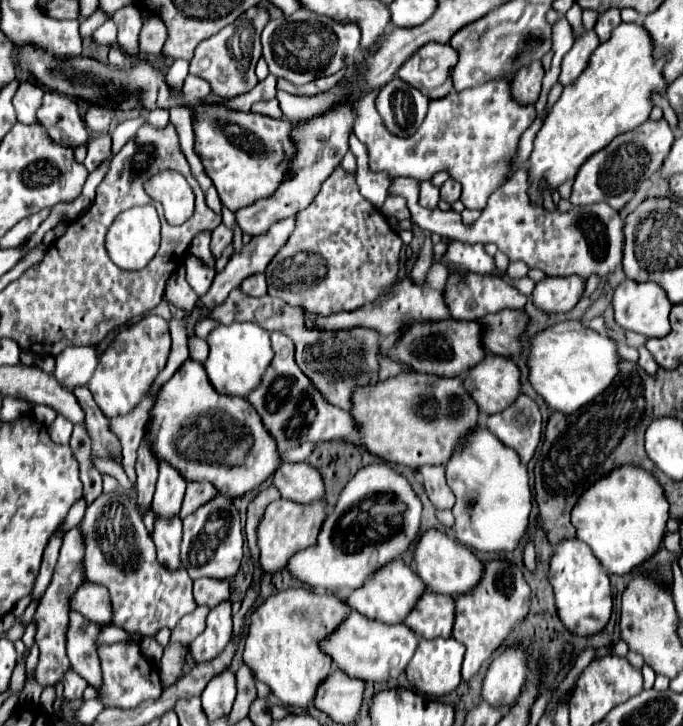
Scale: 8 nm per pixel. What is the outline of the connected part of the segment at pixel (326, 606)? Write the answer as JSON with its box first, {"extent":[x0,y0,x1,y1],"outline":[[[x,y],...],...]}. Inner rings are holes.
{"extent":[244,588,350,708],"outline":[[[290,588],[284,592],[278,592],[260,604],[254,614],[250,616],[250,630],[246,636],[246,646],[244,646],[244,664],[248,664],[256,678],[264,684],[268,684],[278,700],[282,700],[286,706],[298,706],[306,708],[314,700],[314,692],[318,686],[330,676],[332,672],[332,660],[320,650],[320,642],[346,620],[350,612],[350,606],[340,600],[336,594],[316,594],[306,588]]]}

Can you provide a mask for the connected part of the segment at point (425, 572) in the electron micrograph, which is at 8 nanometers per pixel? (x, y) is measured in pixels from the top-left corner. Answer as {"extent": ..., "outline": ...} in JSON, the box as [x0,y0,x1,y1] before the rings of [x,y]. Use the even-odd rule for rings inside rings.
{"extent":[414,530,484,596],"outline":[[[428,530],[422,534],[414,550],[414,562],[416,562],[416,572],[428,584],[428,590],[448,596],[460,596],[472,592],[474,586],[478,586],[478,580],[482,580],[484,572],[484,564],[476,558],[472,550],[468,550],[456,540],[450,540],[440,530]]]}

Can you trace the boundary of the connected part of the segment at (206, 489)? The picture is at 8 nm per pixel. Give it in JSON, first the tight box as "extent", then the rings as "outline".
{"extent":[180,482,218,518],"outline":[[[188,482],[184,504],[180,510],[180,518],[186,518],[190,512],[194,512],[198,506],[206,504],[218,494],[218,490],[210,482]]]}

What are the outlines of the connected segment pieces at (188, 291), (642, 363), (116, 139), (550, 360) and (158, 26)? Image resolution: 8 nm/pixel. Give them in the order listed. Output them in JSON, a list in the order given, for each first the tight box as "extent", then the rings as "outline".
[{"extent":[164,266,198,312],"outline":[[[178,266],[178,268],[172,272],[172,276],[170,276],[168,284],[166,284],[166,294],[164,294],[164,298],[166,298],[168,302],[176,304],[180,310],[192,312],[198,296],[194,294],[194,290],[192,290],[192,288],[188,286],[188,282],[186,282],[184,266]]]},{"extent":[638,348,658,376],"outline":[[[638,348],[638,352],[640,352],[638,366],[640,366],[640,368],[644,368],[644,370],[646,370],[650,376],[654,376],[654,374],[656,374],[656,370],[658,370],[658,364],[654,362],[652,354],[648,352],[648,348]]]},{"extent":[112,110,147,156],"outline":[[[142,110],[142,113],[138,118],[134,120],[126,120],[126,122],[120,122],[116,126],[116,130],[112,132],[112,156],[116,156],[120,152],[120,148],[136,134],[136,130],[146,122],[147,111]]]},{"extent":[530,320,620,414],"outline":[[[578,320],[554,324],[546,332],[536,334],[530,344],[530,384],[546,400],[550,410],[558,410],[562,414],[576,412],[580,406],[602,394],[618,374],[620,356],[616,340],[586,328]]]},{"extent":[140,16,168,56],"outline":[[[150,16],[140,32],[140,50],[148,56],[156,56],[162,52],[162,46],[168,38],[166,26],[162,24],[162,20],[158,16]]]}]

